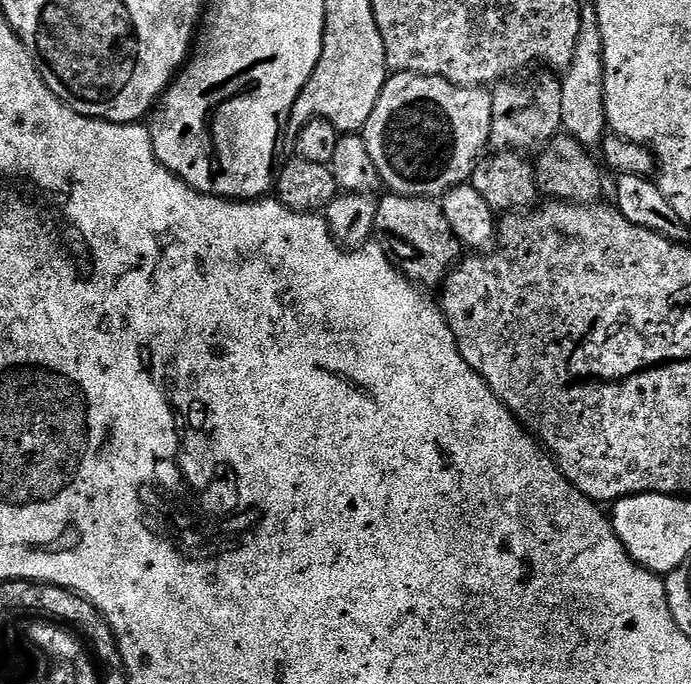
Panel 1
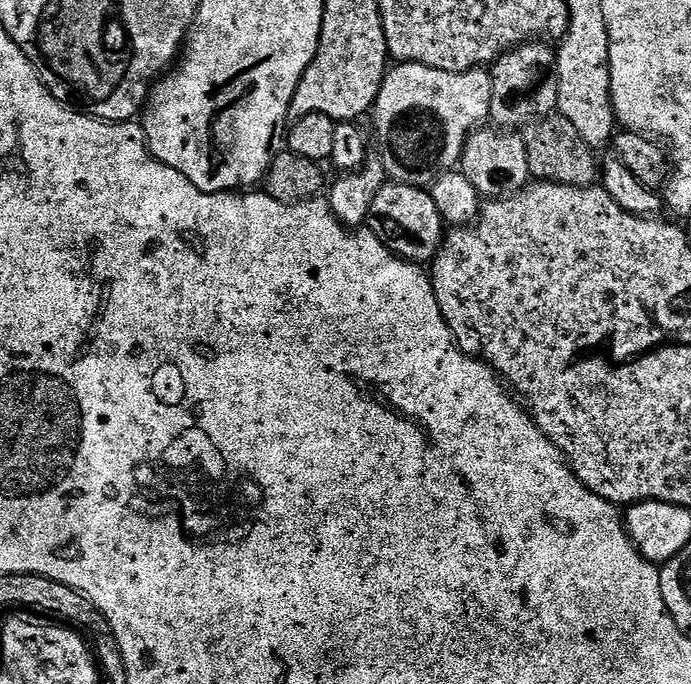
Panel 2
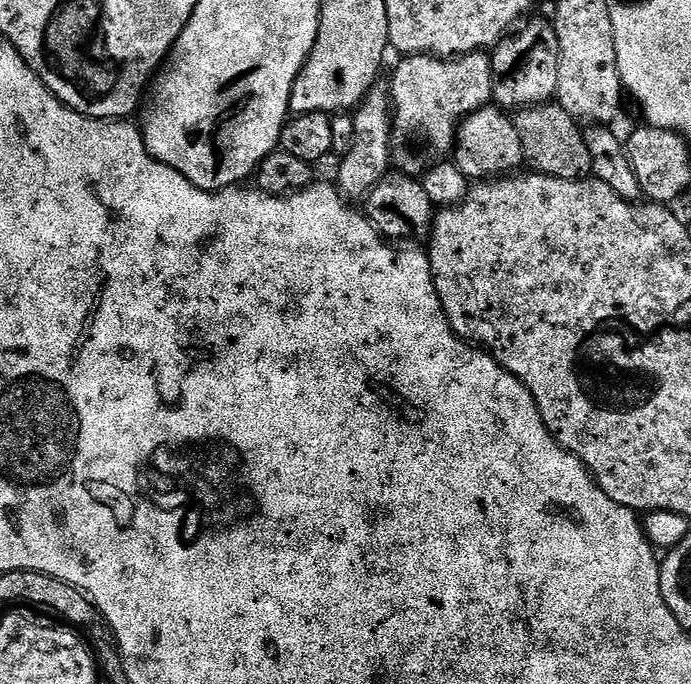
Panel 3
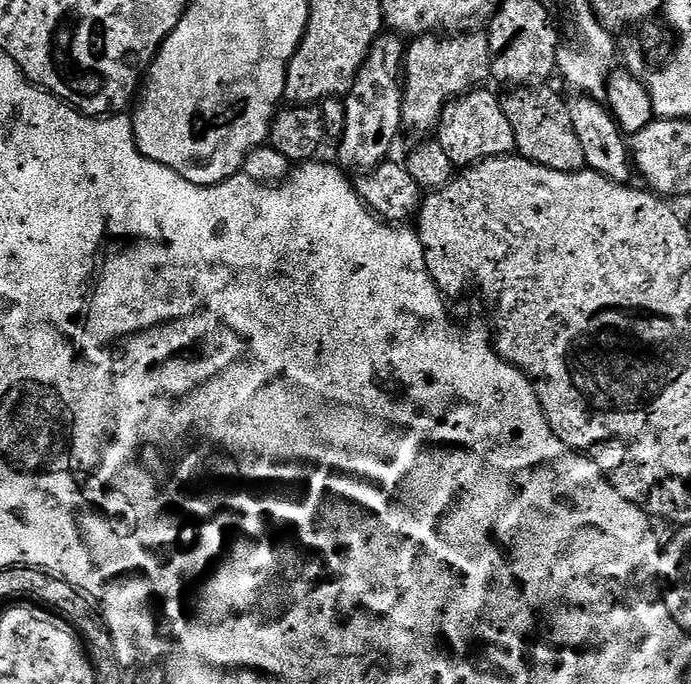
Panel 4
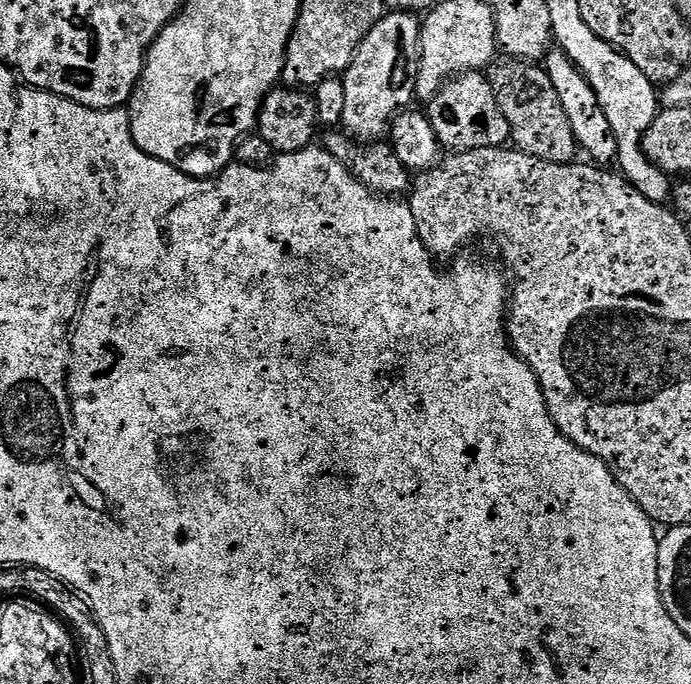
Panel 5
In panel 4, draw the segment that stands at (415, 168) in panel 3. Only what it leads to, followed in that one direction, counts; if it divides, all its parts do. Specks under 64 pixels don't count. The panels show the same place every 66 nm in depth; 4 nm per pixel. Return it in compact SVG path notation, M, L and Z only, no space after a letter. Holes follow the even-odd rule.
M468 30L463 34L429 34L417 36L407 45L404 54L403 127L428 132L437 127L447 104L471 92L490 76L488 38L483 31ZM465 35L465 36L464 36ZM448 36L448 37L447 37ZM445 38L445 40L443 40Z

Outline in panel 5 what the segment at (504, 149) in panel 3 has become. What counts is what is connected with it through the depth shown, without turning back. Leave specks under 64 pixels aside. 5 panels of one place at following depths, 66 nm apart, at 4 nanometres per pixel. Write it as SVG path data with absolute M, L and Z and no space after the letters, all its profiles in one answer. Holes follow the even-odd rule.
M483 71L464 72L443 84L433 100L427 101L426 115L434 126L438 142L452 152L502 148L509 143L510 122L498 110L491 79Z

